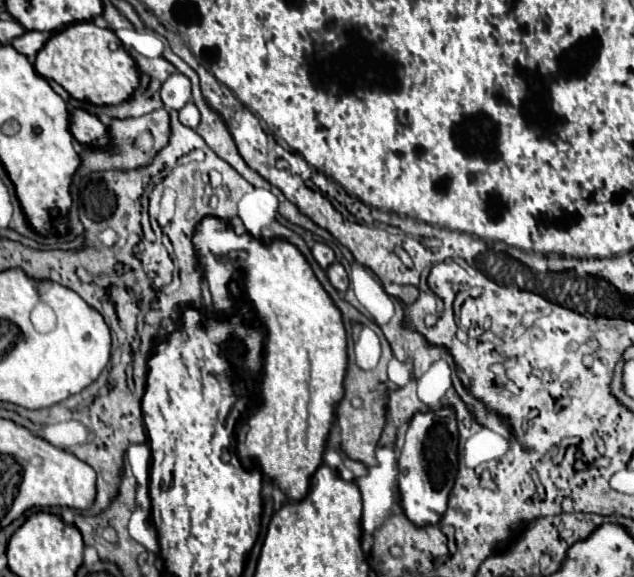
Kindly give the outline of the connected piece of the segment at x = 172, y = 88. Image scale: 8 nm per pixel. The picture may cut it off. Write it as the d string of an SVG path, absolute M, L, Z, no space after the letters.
M173 73L161 87L161 101L167 109L181 109L191 99L191 81L183 73Z

